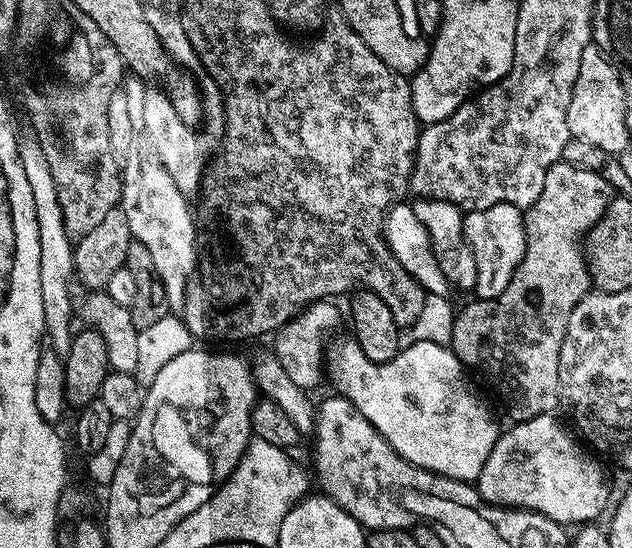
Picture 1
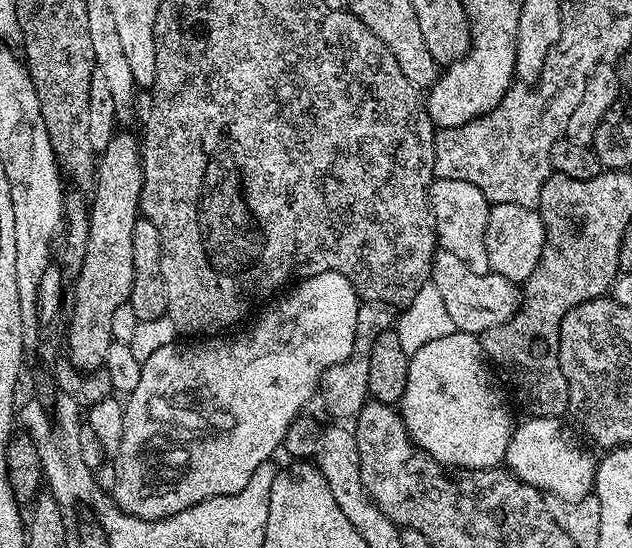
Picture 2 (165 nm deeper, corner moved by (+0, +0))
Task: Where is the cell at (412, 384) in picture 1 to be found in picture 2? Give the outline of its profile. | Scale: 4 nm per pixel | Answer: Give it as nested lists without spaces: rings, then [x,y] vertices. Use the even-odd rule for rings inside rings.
[[[459,330],[438,338],[437,341],[431,341],[420,347],[418,351],[411,354],[408,362],[406,392],[398,405],[398,411],[403,418],[404,425],[411,435],[411,438],[429,457],[443,464],[446,468],[456,467],[456,470],[472,471],[474,469],[488,469],[499,467],[503,461],[506,450],[509,448],[510,438],[515,428],[515,419],[512,420],[512,402],[507,391],[500,387],[497,377],[489,369],[487,359],[484,355],[484,348],[481,346],[479,337],[475,333],[461,332]]]

